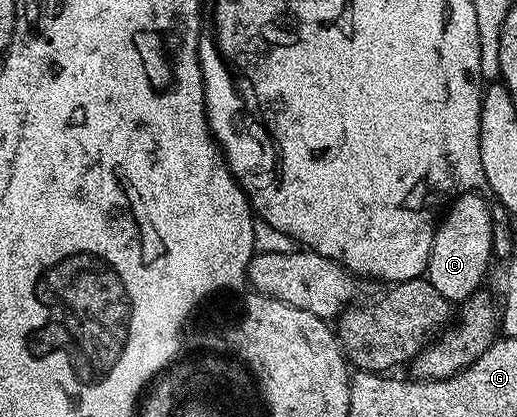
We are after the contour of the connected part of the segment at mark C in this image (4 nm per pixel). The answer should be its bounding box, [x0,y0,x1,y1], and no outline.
[426,193,492,303]

